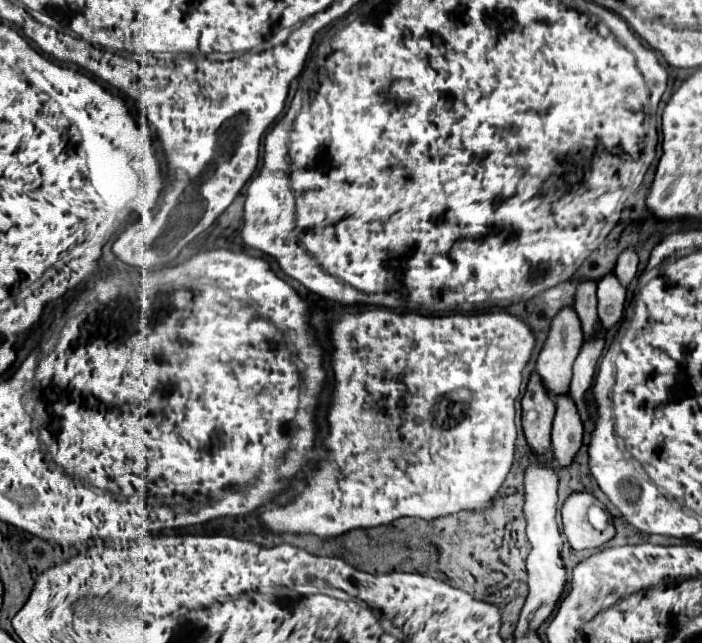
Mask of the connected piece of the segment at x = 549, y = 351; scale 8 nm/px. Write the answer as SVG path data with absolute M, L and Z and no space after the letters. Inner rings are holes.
M572 307L562 309L554 321L552 321L552 329L548 333L548 339L540 351L538 363L536 363L536 373L540 375L546 391L550 393L550 397L558 397L558 395L566 395L568 387L570 387L570 379L572 379L572 365L578 357L578 351L582 349L584 343L584 335L582 335L582 327L578 323L576 311L572 311Z

